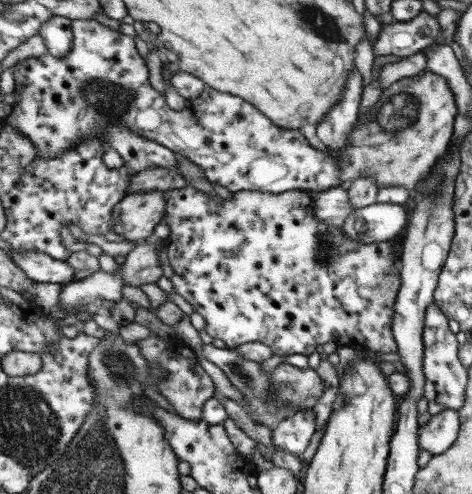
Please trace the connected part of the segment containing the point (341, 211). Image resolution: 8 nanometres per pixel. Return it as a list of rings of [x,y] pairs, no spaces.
[[[340,187],[322,192],[313,190],[313,215],[324,222],[329,220],[340,222],[345,216],[349,216],[353,212],[353,207],[349,205],[347,195],[346,190]]]

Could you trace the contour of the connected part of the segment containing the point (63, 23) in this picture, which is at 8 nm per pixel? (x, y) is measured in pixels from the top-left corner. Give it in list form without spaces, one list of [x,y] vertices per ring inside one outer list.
[[[63,16],[48,20],[38,32],[48,46],[50,60],[59,60],[69,56],[74,44],[73,21]]]

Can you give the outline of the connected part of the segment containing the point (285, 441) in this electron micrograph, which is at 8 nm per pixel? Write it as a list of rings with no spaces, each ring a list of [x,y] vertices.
[[[299,411],[281,420],[273,430],[275,449],[281,447],[295,455],[305,454],[305,448],[315,432],[315,414]]]

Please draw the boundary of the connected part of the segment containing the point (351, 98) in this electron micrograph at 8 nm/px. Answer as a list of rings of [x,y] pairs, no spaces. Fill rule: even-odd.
[[[354,73],[349,83],[344,85],[340,102],[316,125],[315,136],[331,153],[341,152],[348,144],[349,132],[353,131],[359,120],[357,114],[361,94],[361,77],[359,73]]]

